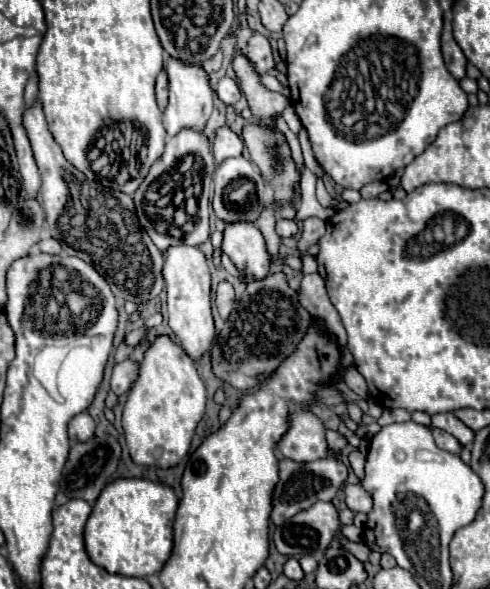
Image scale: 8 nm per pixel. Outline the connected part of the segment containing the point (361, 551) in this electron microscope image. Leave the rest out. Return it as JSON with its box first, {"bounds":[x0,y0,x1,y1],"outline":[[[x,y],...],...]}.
{"bounds":[341,536,370,563],"outline":[[[343,536],[341,544],[344,550],[352,553],[362,563],[368,561],[370,549],[364,542],[352,542]]]}

